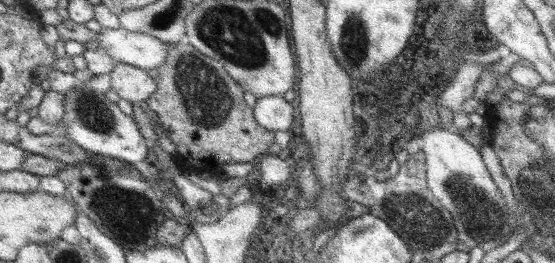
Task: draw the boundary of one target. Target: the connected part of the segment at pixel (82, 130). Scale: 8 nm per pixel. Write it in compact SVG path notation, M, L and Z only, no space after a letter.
M81 83L65 94L65 106L63 121L67 127L67 135L80 147L94 154L106 155L129 163L146 161L150 147L146 141L147 137L142 135L140 125L136 123L137 119L126 115L118 102L110 101L106 93L98 91L96 95L92 95L88 93L87 85Z

